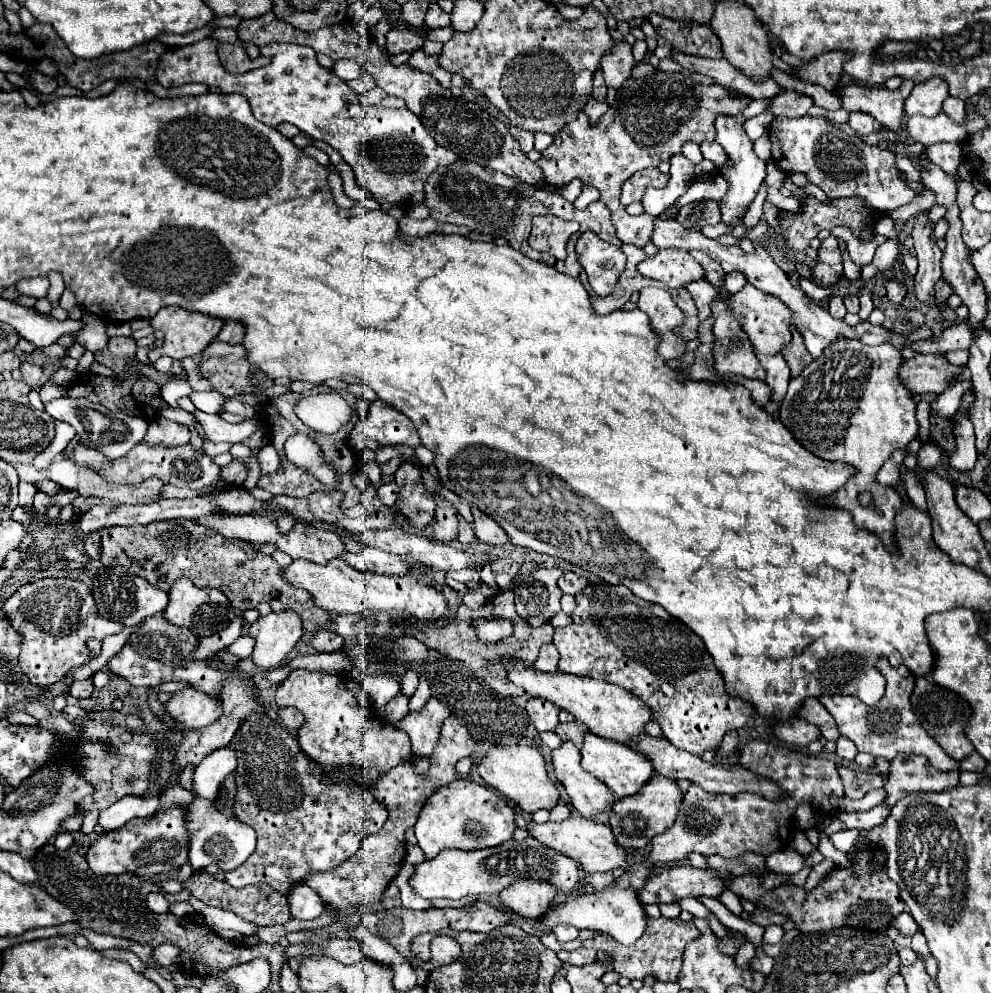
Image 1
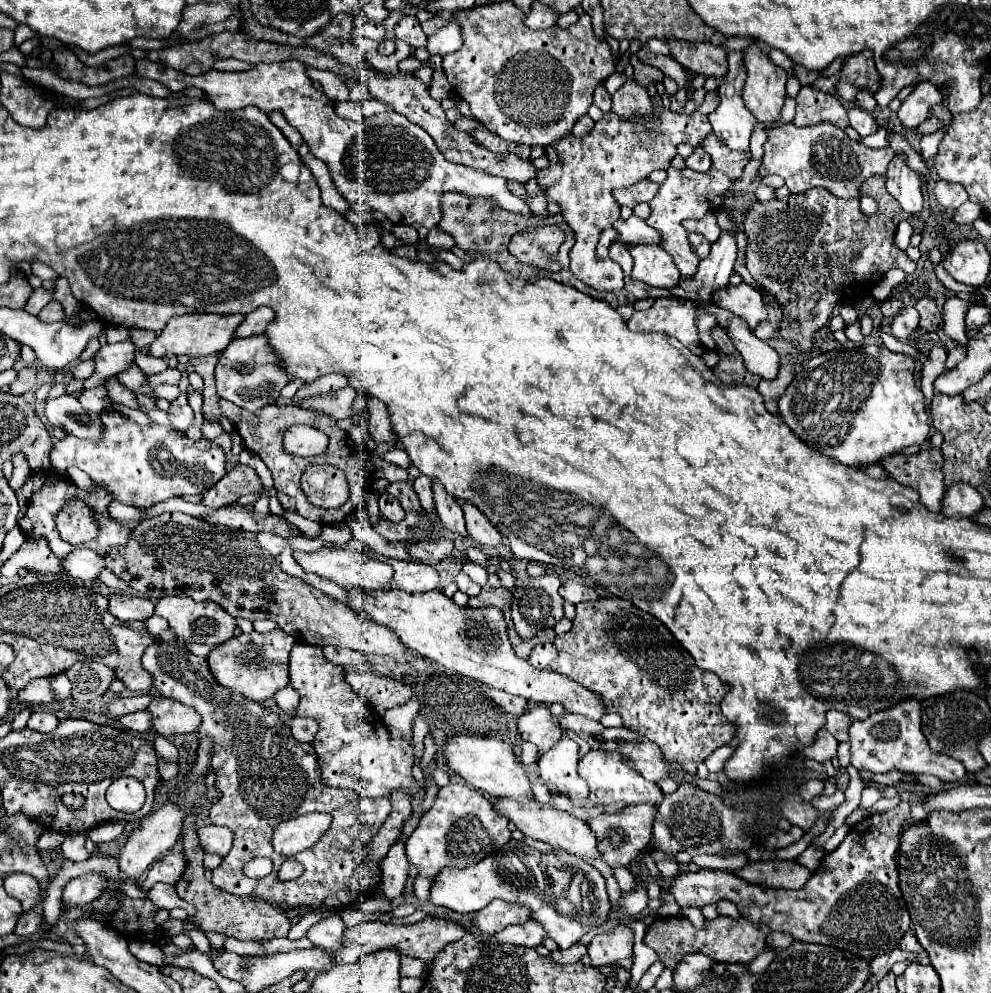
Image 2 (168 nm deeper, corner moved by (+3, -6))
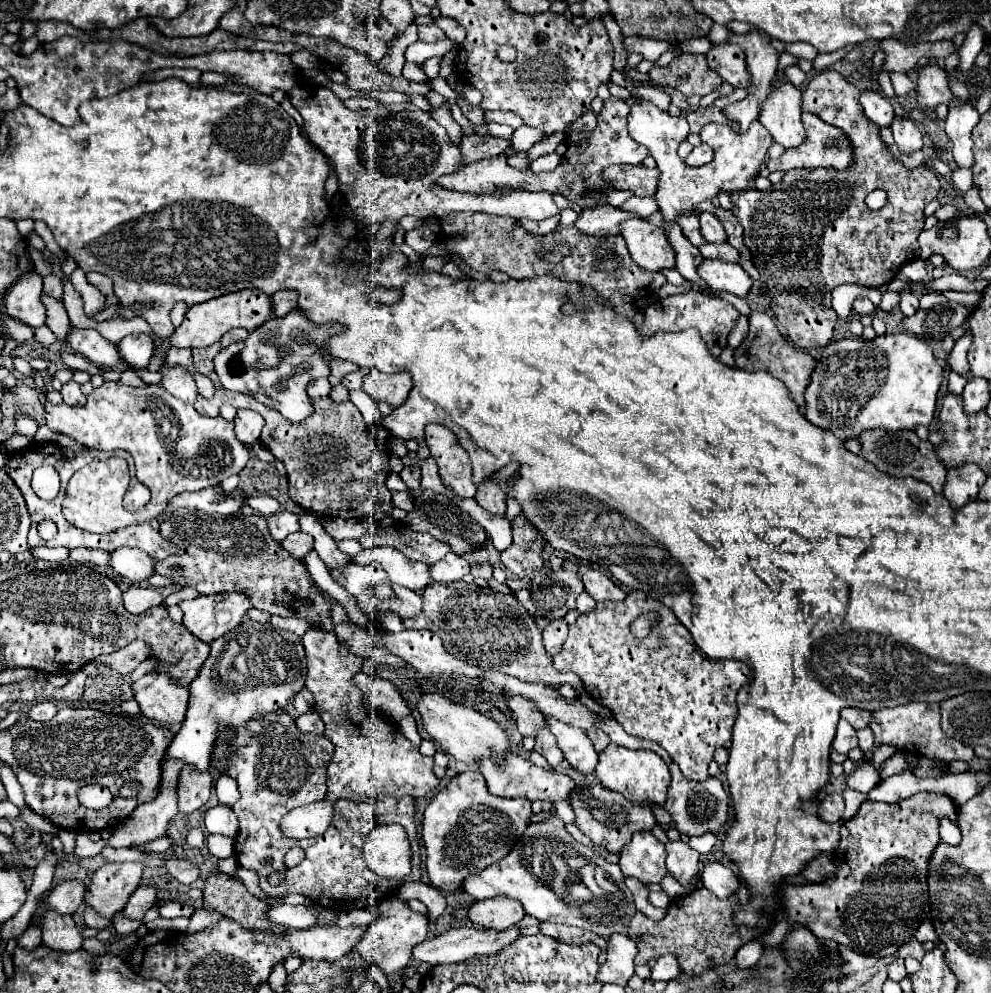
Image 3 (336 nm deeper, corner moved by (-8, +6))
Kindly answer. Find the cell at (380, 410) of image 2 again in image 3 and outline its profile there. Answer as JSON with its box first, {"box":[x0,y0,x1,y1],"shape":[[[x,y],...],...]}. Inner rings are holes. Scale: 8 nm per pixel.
{"box":[365,369,411,409],"shape":[[[371,369],[365,377],[365,391],[375,401],[385,401],[393,409],[397,409],[399,405],[403,405],[411,391],[411,377],[407,377],[407,373],[387,375],[379,373],[379,369]]]}

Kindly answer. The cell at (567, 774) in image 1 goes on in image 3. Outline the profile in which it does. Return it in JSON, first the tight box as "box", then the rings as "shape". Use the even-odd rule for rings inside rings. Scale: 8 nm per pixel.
{"box":[547,717,597,775],"shape":[[[547,717],[547,725],[549,725],[551,733],[557,737],[557,745],[563,751],[565,761],[573,769],[581,771],[583,775],[595,773],[597,753],[593,749],[593,743],[589,741],[587,733],[583,729],[575,729],[575,727],[555,721],[551,717]]]}

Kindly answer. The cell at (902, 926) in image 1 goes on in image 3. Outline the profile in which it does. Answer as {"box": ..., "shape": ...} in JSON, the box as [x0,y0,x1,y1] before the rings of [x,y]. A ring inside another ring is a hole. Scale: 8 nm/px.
{"box":[915,921,939,943],"shape":[[[923,921],[921,925],[919,925],[919,929],[915,931],[915,937],[917,937],[917,941],[933,941],[933,943],[939,943],[939,937],[935,935],[935,929],[933,929],[933,925],[931,925],[931,921]]]}

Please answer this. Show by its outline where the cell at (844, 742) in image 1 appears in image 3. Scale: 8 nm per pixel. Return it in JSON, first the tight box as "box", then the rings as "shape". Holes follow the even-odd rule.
{"box":[857,727,873,755],"shape":[[[869,727],[859,729],[859,731],[857,731],[857,737],[859,737],[859,749],[861,749],[865,755],[869,755],[869,753],[873,751],[873,733],[871,733],[871,729],[869,729]]]}

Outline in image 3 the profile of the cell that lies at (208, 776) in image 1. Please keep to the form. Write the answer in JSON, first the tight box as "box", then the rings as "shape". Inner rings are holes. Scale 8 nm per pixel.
{"box":[215,773,239,805],"shape":[[[221,773],[217,783],[215,783],[215,793],[219,803],[223,805],[231,805],[235,803],[235,799],[239,799],[239,789],[237,789],[237,781],[233,777],[229,777],[227,773]]]}

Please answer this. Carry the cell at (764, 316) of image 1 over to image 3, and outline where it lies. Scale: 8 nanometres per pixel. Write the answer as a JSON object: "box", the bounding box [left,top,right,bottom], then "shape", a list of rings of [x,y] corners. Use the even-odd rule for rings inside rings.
{"box":[699,259,753,299],"shape":[[[705,259],[703,265],[699,267],[699,273],[707,281],[707,285],[711,285],[711,289],[733,293],[743,299],[747,297],[753,285],[749,273],[741,265],[735,265],[735,263]]]}

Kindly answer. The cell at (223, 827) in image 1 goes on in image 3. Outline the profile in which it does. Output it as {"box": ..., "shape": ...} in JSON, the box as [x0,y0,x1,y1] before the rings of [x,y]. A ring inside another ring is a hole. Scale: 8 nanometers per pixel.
{"box":[205,805,239,837],"shape":[[[217,805],[213,809],[209,809],[205,813],[205,829],[209,833],[217,833],[217,835],[227,835],[227,837],[237,837],[239,833],[239,823],[237,823],[237,815],[225,807],[225,805]]]}

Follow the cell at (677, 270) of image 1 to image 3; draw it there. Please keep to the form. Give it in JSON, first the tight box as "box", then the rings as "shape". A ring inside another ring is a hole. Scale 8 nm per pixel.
{"box":[621,219,675,271],"shape":[[[641,219],[623,221],[621,235],[627,241],[631,259],[647,271],[675,269],[675,249],[671,247],[667,235]]]}

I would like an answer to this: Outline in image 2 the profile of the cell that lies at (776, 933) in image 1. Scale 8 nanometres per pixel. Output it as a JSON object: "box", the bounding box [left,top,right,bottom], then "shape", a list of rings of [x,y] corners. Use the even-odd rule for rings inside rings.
{"box":[746,949,774,975],"shape":[[[766,949],[762,955],[758,955],[754,961],[750,961],[750,963],[746,965],[746,969],[748,969],[750,973],[754,973],[754,975],[760,975],[760,973],[766,969],[766,965],[772,961],[772,957],[774,957],[774,949]]]}

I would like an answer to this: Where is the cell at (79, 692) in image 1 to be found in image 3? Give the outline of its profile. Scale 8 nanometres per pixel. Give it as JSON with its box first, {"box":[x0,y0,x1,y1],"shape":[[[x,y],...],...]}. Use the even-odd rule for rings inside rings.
{"box":[83,641,149,675],"shape":[[[133,641],[133,643],[129,643],[127,647],[123,647],[123,649],[115,651],[115,653],[107,653],[107,655],[99,655],[99,657],[91,659],[91,661],[83,667],[83,671],[85,671],[85,675],[91,675],[91,673],[95,673],[95,669],[97,669],[99,665],[105,665],[105,667],[115,669],[115,671],[121,673],[121,675],[131,675],[131,671],[133,671],[141,661],[145,661],[147,657],[149,657],[149,647],[147,647],[147,643],[145,643],[145,641]]]}

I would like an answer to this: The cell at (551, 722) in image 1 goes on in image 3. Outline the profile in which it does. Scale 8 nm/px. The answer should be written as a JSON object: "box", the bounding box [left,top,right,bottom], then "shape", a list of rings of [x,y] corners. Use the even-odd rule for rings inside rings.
{"box":[535,725,563,767],"shape":[[[547,725],[535,737],[535,751],[541,753],[549,761],[551,767],[557,767],[563,761],[563,753],[559,751],[555,735],[551,735],[551,731],[549,731]]]}

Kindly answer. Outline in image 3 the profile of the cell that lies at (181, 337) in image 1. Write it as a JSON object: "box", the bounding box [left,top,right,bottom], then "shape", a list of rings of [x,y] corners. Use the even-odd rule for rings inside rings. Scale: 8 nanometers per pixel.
{"box":[169,289,271,349],"shape":[[[245,289],[243,293],[235,293],[235,295],[229,293],[219,299],[211,299],[211,301],[189,307],[183,317],[183,323],[169,337],[169,343],[171,343],[171,347],[177,347],[177,349],[209,347],[209,345],[217,343],[229,329],[243,327],[247,331],[253,331],[259,325],[263,325],[269,317],[271,317],[271,301],[265,293],[259,293],[257,289],[253,289],[253,291]]]}

